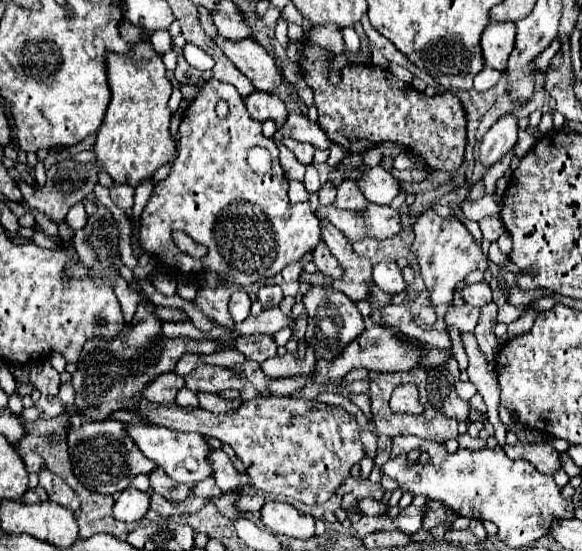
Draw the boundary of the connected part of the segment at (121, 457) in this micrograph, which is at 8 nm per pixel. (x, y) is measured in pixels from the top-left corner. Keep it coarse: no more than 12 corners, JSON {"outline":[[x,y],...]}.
{"outline":[[122,422],[70,428],[76,478],[116,496],[156,468]]}

